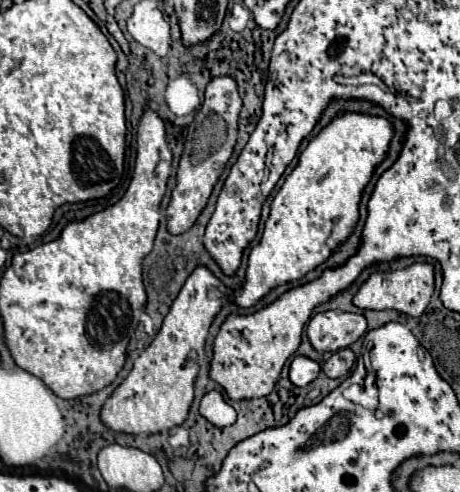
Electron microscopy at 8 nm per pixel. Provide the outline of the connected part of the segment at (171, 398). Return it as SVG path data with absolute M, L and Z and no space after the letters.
M198 266L188 276L178 298L170 306L160 332L134 362L126 380L102 406L100 418L108 428L126 434L156 434L180 426L188 418L206 336L216 314L222 310L222 304L232 300L230 292L232 290L226 288L206 266Z

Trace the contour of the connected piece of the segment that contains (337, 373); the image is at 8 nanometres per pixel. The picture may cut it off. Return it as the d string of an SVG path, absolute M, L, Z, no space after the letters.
M344 348L344 350L338 350L330 356L330 360L326 360L324 364L324 372L328 378L342 378L350 372L352 364L354 364L356 356L350 348Z

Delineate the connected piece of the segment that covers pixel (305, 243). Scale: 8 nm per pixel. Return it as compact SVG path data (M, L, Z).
M344 112L342 116L334 116L324 130L318 132L316 138L310 140L306 150L300 154L296 168L290 172L282 188L272 200L270 216L266 220L260 244L256 244L250 250L248 256L248 268L246 278L240 290L240 296L236 296L236 304L242 308L256 306L272 288L300 280L308 272L316 270L320 264L324 264L330 254L336 252L336 248L346 242L346 238L354 232L358 224L358 204L362 198L362 190L368 186L376 166L386 158L390 140L394 136L394 124L382 116L372 114L360 114L360 112Z

